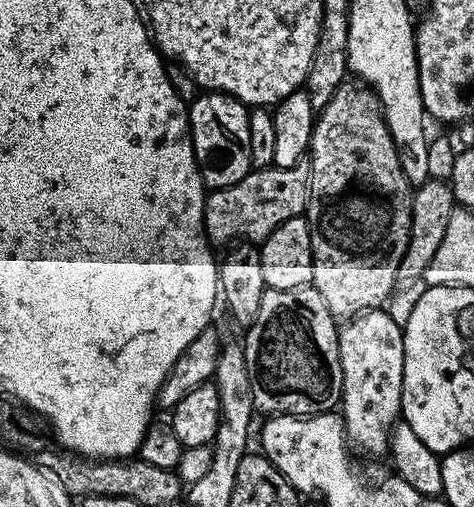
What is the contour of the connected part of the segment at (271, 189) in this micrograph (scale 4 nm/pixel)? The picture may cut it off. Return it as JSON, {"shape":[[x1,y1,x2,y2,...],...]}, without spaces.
{"shape":[[307,160,298,162,294,167,278,169,269,167,266,169,253,169,238,183,234,183,225,189,211,190,204,198,204,236,213,246,231,246,239,242,241,238,248,243,263,243,286,219,294,219,301,216,308,208,308,184,310,183,311,164]]}

